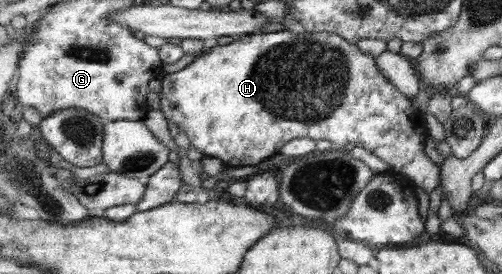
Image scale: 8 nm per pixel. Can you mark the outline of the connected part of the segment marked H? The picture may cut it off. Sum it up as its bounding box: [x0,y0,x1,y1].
[160,30,441,193]

